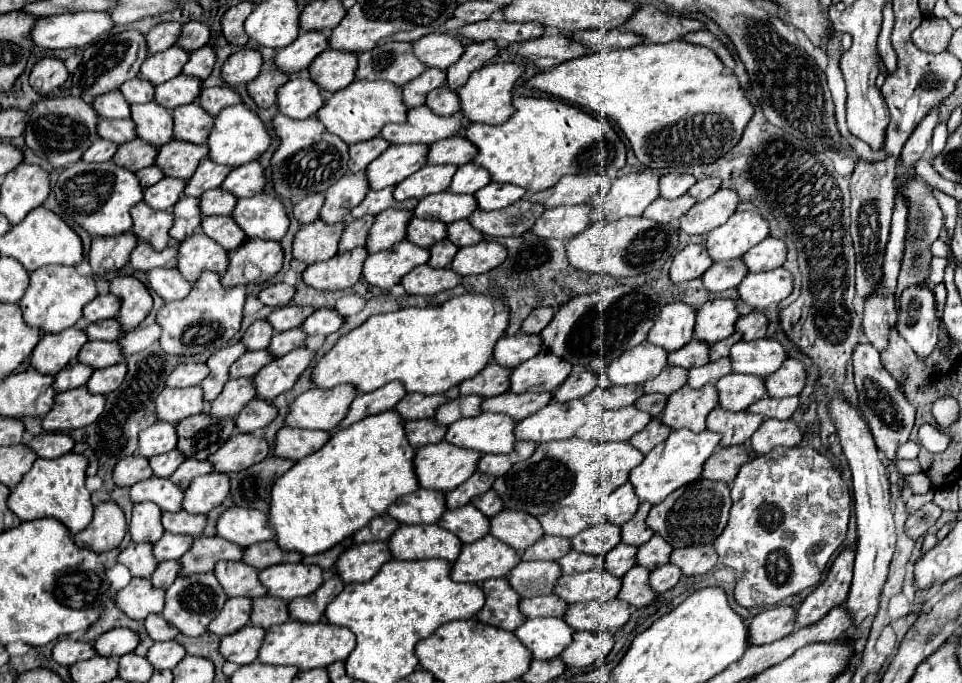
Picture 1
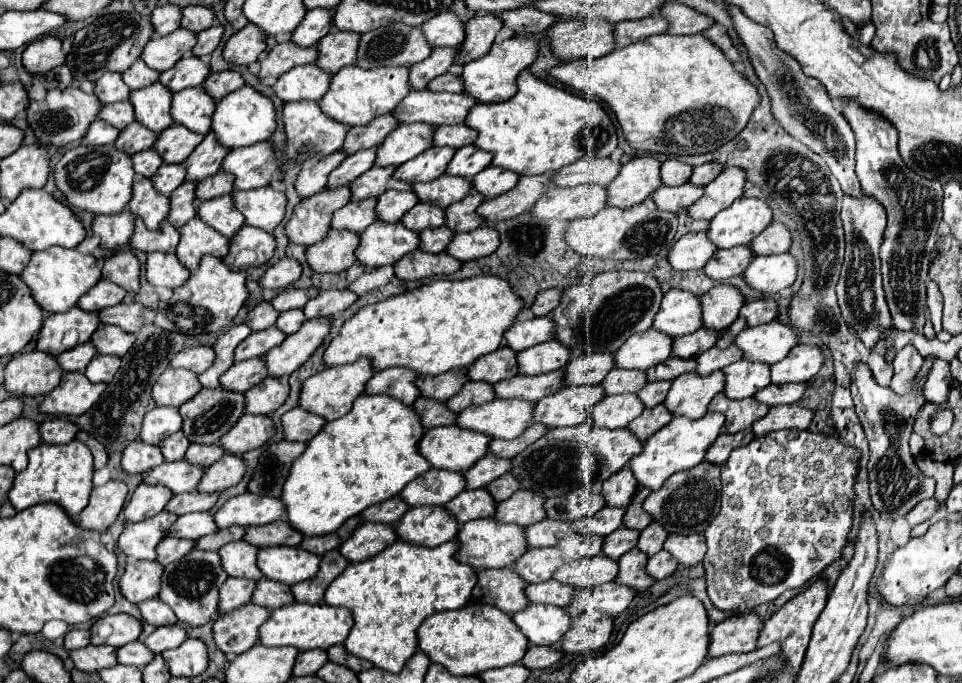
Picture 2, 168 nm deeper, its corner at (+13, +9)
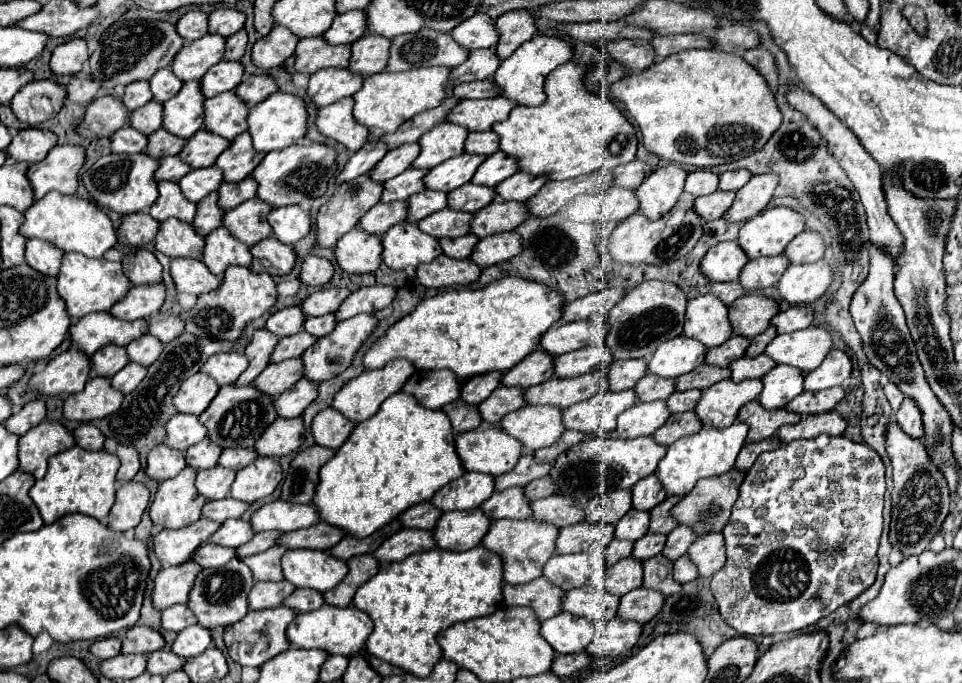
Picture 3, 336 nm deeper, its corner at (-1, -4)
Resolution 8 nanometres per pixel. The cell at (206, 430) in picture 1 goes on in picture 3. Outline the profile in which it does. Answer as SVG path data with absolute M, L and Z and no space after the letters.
M226 385L218 391L218 395L208 405L208 409L198 419L208 429L208 439L220 445L222 449L228 449L228 447L250 449L254 441L264 433L264 429L276 419L272 399L274 397L256 391L252 385L246 385L246 387Z

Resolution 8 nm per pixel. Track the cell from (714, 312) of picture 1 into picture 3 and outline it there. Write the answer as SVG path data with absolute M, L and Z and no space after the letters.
M750 293L738 297L728 307L728 319L736 335L752 339L770 325L770 319L776 311L778 311L778 303L774 299L766 295Z

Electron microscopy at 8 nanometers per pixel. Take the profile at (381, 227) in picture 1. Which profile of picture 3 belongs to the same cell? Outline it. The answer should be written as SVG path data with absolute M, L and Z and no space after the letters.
M422 191L422 193L416 193L408 199L408 217L406 221L408 223L416 223L440 209L446 207L446 193L440 193L440 191Z

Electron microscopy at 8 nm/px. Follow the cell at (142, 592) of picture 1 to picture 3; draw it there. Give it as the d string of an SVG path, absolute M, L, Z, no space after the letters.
M190 561L178 565L178 567L162 569L154 577L154 589L152 589L154 609L162 611L170 605L186 603L198 571L200 571L200 567L196 567L196 563L190 563Z

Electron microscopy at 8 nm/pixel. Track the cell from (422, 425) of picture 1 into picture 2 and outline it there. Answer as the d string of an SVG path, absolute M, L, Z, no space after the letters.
M418 398L414 404L414 410L420 414L424 428L434 428L434 426L450 426L454 424L454 418L458 418L456 412L448 410L446 402L434 402L432 398Z

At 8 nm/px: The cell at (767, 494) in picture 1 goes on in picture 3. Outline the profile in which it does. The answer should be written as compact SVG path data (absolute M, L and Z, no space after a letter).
M820 435L816 439L808 441L792 441L786 445L780 445L776 451L762 453L752 469L746 473L742 485L740 485L740 495L732 507L732 517L728 525L724 527L724 539L726 539L726 565L712 577L712 595L718 601L720 615L722 619L734 627L738 633L754 637L754 635L770 635L770 633L788 633L796 631L808 625L818 623L818 619L826 617L828 613L836 611L840 605L852 601L856 595L860 595L864 589L868 589L878 571L878 539L882 533L882 507L884 507L884 463L876 451L866 447L864 443L854 443L846 437L832 437L832 435Z

